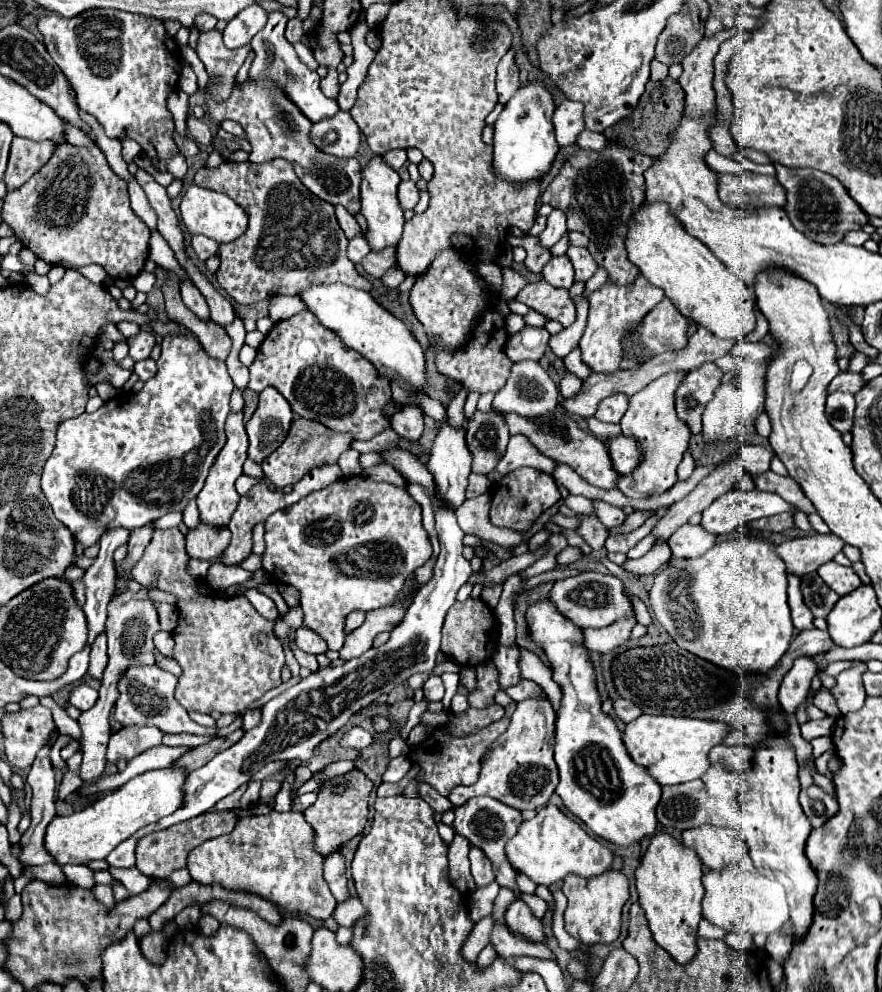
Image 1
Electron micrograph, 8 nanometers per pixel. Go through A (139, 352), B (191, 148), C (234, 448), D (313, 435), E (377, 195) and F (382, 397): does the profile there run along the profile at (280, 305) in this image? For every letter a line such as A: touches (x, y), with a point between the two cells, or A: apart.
A: apart
B: apart
C: apart
D: apart
E: apart
F: touches (291, 316)

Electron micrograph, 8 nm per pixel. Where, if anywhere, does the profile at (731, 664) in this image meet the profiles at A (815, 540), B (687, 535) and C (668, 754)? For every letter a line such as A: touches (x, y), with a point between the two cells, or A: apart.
A: touches (781, 559)
B: touches (695, 557)
C: apart

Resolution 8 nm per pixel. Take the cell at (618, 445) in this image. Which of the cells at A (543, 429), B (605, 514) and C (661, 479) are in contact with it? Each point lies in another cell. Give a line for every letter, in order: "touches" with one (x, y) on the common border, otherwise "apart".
A: touches (610, 460)
B: apart
C: touches (638, 452)

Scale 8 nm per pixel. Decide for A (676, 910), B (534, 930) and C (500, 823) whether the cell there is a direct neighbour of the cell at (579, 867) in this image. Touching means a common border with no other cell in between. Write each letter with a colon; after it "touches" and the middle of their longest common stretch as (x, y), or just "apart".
A: apart
B: apart
C: touches (504, 850)

